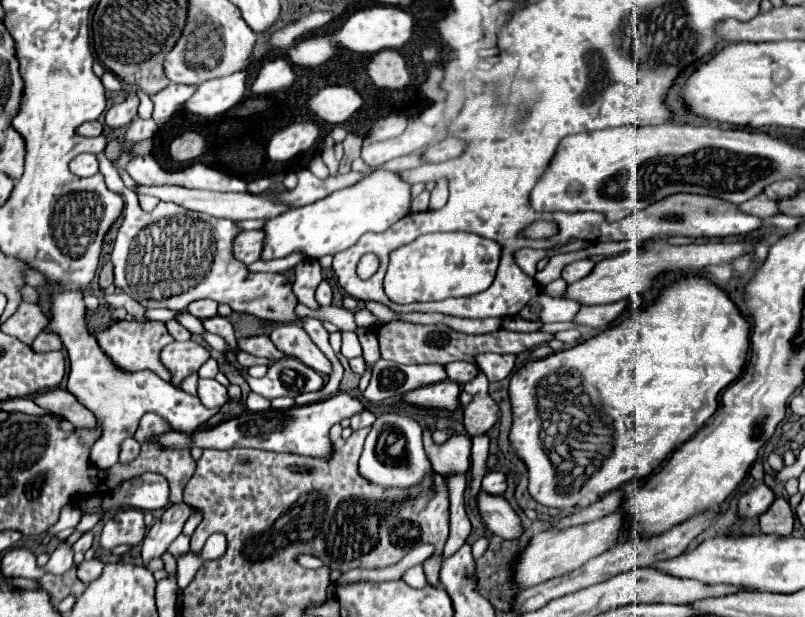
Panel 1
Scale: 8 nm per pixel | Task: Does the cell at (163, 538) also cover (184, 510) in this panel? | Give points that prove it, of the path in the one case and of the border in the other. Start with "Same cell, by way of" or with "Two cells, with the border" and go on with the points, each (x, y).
Same cell, by way of (169, 535)

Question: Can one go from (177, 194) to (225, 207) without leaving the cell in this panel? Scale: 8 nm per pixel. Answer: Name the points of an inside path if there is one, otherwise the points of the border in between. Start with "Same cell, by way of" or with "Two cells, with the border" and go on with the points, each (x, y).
Same cell, by way of (201, 203)

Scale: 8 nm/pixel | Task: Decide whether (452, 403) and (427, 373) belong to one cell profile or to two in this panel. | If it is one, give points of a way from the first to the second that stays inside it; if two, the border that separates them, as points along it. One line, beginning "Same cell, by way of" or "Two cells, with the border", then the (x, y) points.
Two cells, with the border (402, 399), (403, 395), (413, 392), (418, 388), (423, 388), (424, 386), (437, 384), (438, 382), (444, 382), (444, 380), (449, 379)

